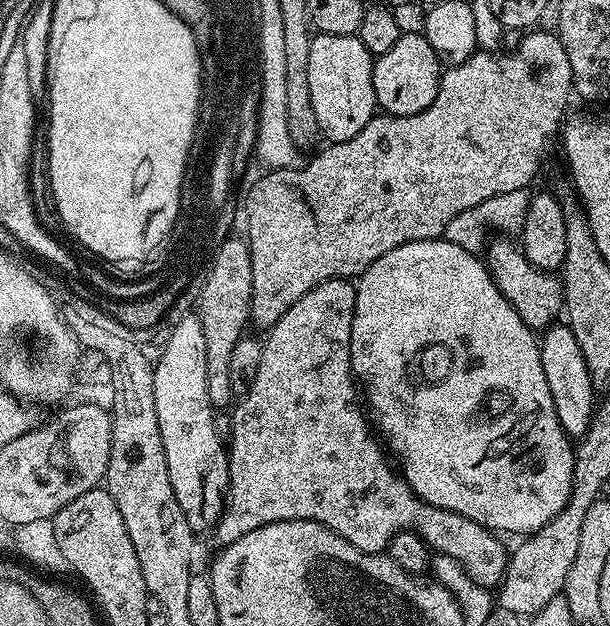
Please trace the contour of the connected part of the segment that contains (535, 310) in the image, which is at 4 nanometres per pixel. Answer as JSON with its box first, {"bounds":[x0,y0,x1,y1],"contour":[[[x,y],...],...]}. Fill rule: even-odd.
{"bounds":[485,237,563,333],"contour":[[[497,237],[485,249],[485,262],[487,270],[491,272],[497,289],[517,309],[521,321],[532,331],[539,333],[552,326],[555,319],[560,318],[563,311],[563,284],[552,272],[542,271],[533,266],[523,256],[520,244],[507,237]]]}

